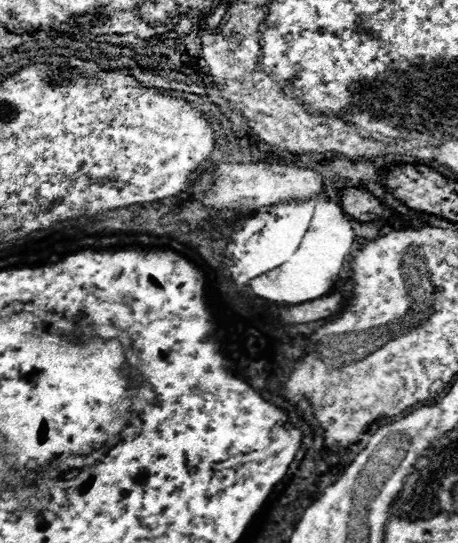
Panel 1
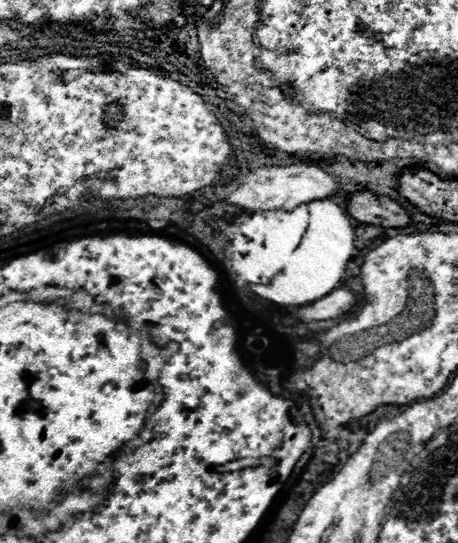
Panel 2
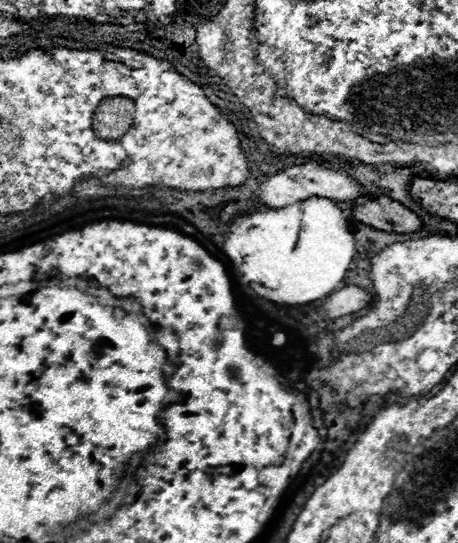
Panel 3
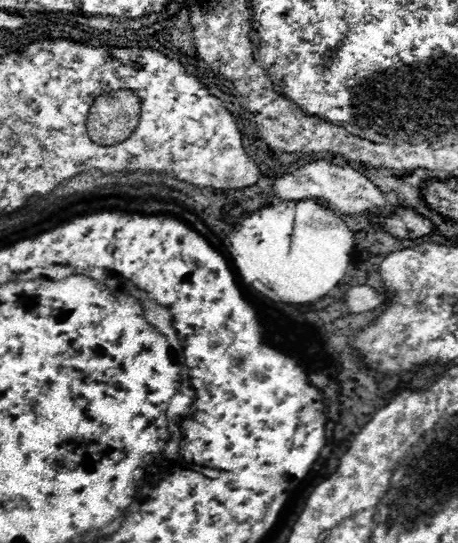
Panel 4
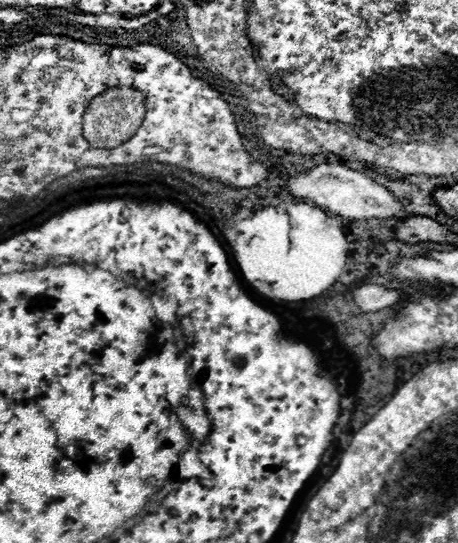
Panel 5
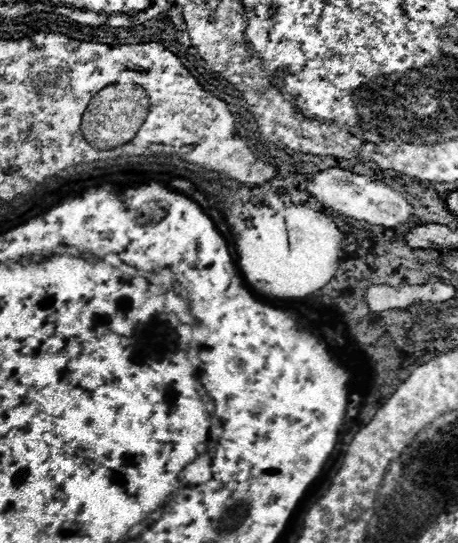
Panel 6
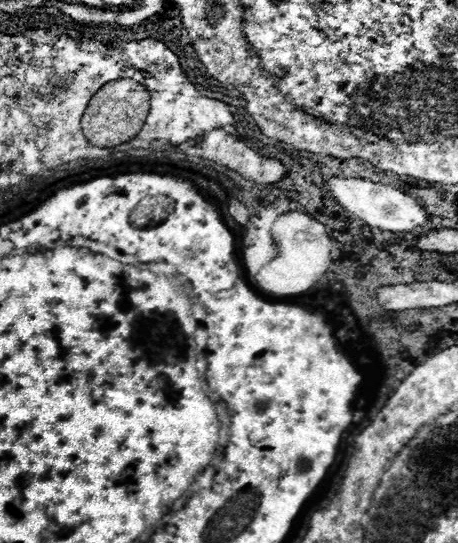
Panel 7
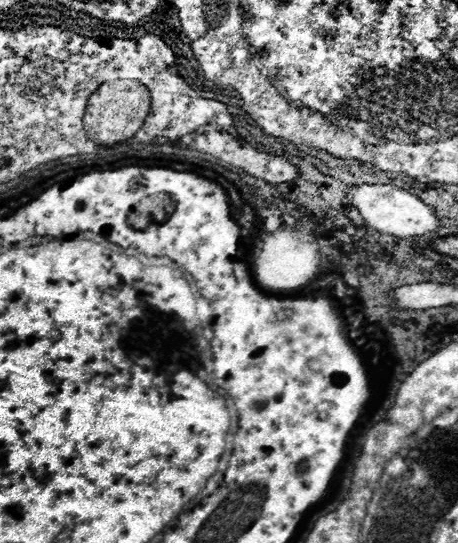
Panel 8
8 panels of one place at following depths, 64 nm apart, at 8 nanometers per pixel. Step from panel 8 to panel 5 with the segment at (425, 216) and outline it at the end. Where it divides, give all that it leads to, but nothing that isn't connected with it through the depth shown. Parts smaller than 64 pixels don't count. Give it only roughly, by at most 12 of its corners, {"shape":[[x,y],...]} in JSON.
{"shape":[[320,164],[284,186],[352,218],[402,218],[378,182],[342,164]]}

